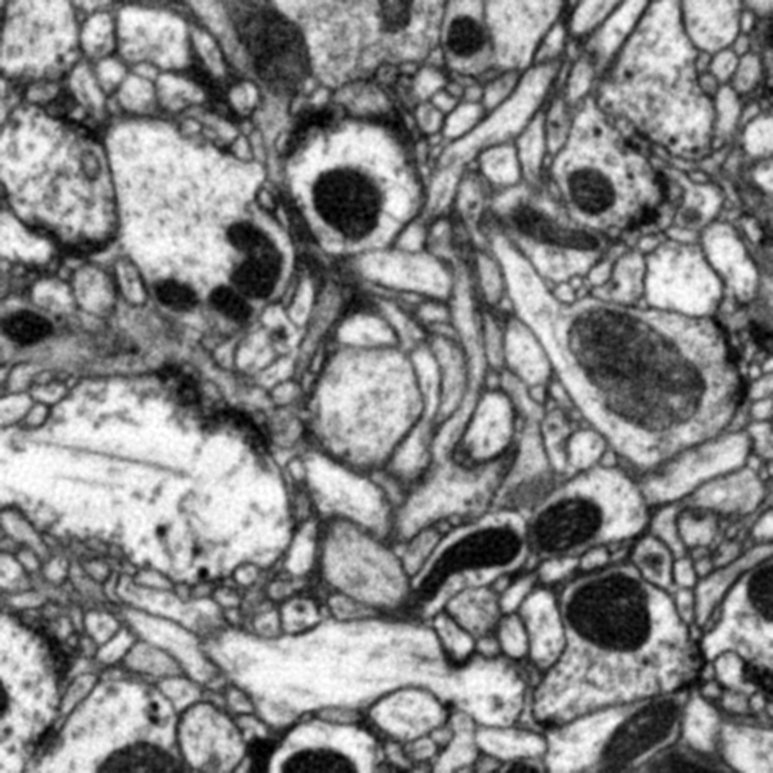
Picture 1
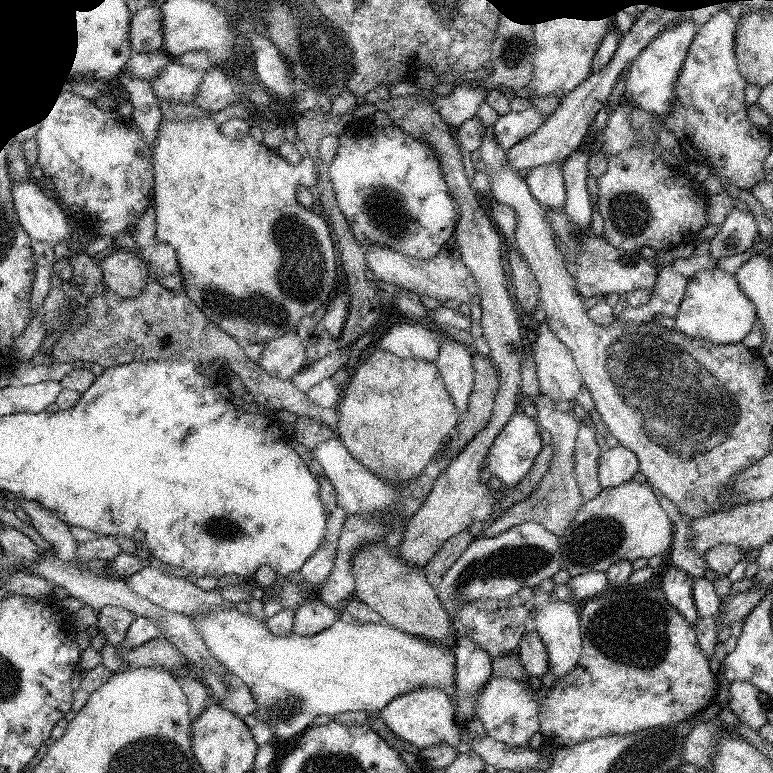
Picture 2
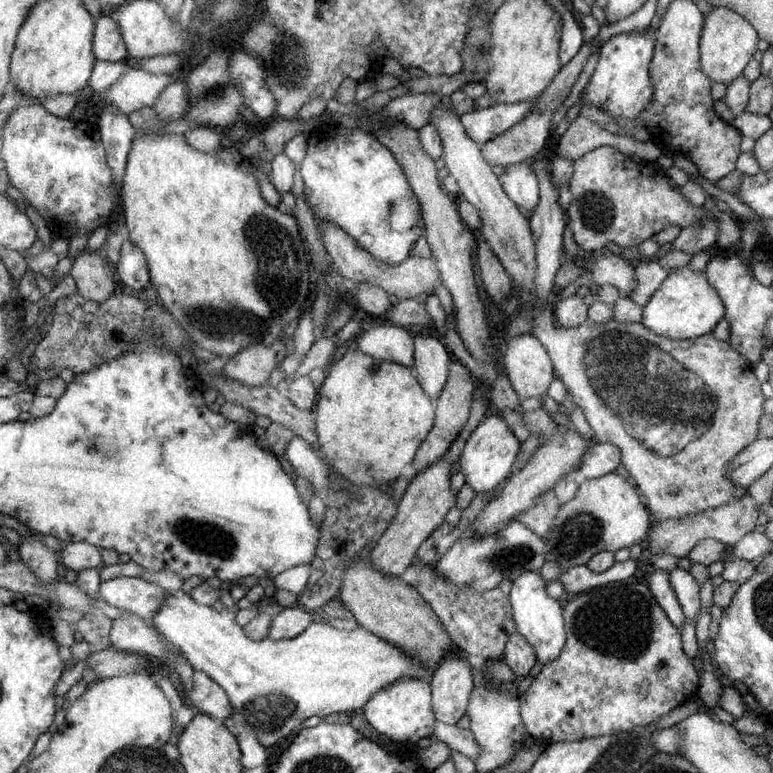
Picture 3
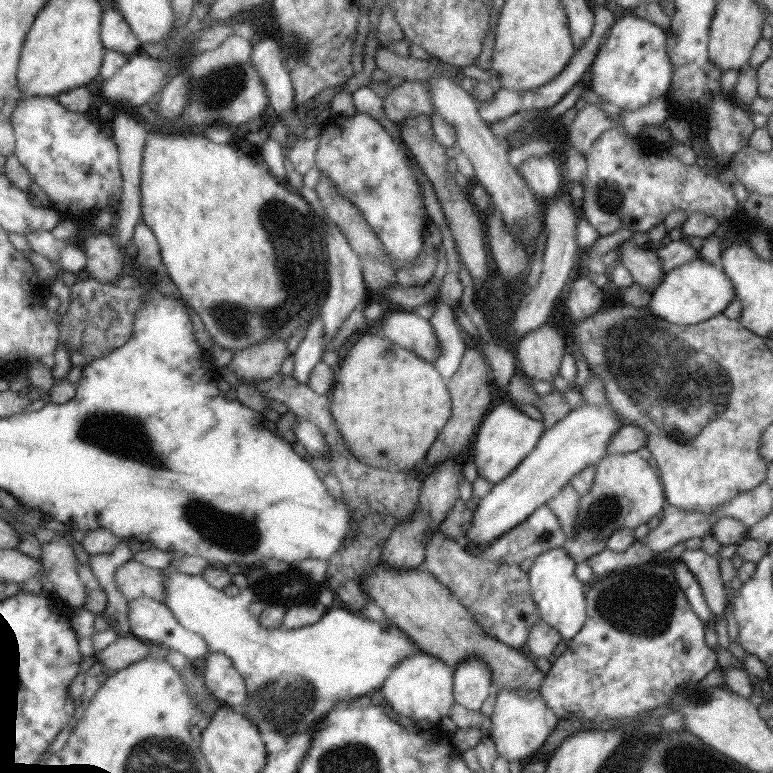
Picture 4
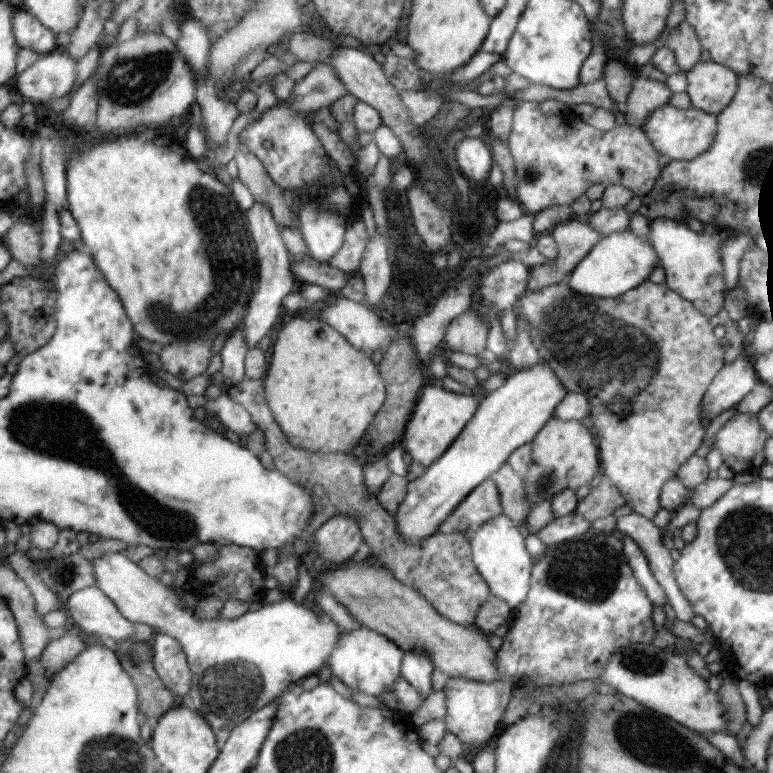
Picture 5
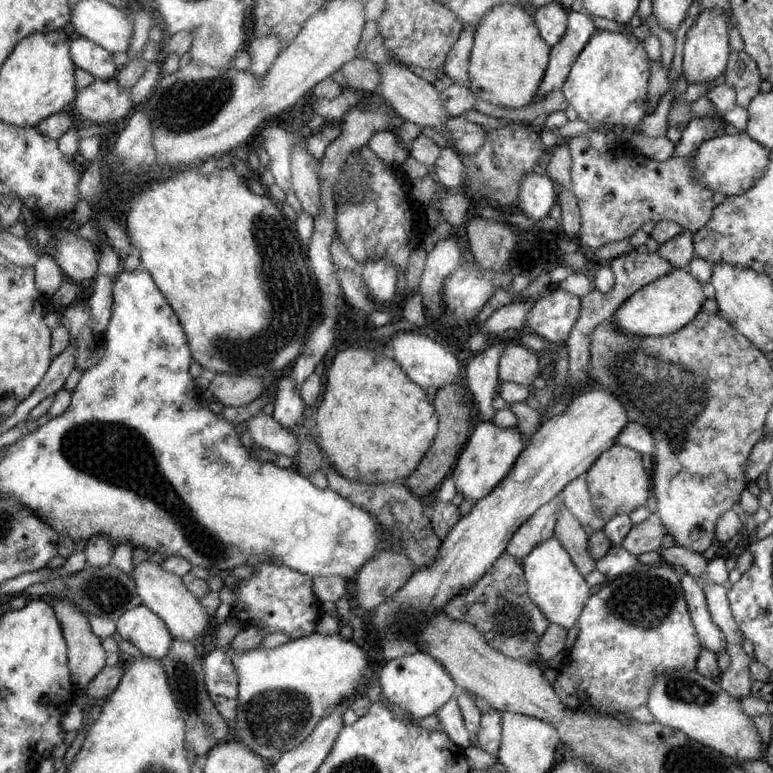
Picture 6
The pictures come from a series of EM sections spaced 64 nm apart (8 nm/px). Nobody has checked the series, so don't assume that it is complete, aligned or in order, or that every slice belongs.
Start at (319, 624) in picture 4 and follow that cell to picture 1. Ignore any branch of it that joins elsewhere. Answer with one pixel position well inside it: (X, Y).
(350, 665)

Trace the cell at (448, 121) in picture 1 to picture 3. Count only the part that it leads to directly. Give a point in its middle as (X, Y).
(482, 126)

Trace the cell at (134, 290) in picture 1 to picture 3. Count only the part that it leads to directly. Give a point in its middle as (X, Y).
(133, 268)

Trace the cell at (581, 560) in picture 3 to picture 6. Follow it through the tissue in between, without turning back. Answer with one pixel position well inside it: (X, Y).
(617, 484)

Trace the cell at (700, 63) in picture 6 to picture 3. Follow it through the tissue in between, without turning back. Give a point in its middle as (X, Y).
(728, 41)

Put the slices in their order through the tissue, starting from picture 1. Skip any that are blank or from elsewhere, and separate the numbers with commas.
1, 2, 3, 4, 5, 6

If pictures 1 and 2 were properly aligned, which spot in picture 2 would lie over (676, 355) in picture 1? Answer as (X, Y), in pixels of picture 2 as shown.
(709, 379)

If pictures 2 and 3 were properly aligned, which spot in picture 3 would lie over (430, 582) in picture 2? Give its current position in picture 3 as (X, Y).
(410, 582)

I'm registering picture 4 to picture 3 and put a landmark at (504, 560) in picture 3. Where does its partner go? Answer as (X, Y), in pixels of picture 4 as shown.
(523, 543)

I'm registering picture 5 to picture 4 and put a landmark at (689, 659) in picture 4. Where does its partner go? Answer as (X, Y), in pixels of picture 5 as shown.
(635, 626)

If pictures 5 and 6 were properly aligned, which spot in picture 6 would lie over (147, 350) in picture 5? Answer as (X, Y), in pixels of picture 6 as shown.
(203, 374)

